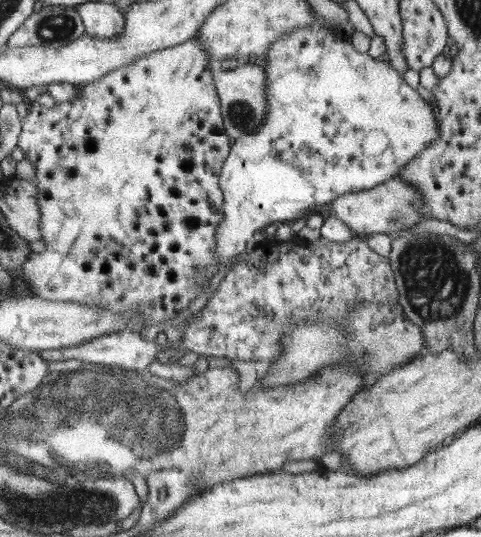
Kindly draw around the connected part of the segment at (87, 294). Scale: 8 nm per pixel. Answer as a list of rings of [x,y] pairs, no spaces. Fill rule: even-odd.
[[[198,37],[195,39],[185,41],[183,44],[175,45],[171,48],[161,49],[156,52],[150,52],[132,60],[129,65],[124,65],[119,69],[114,69],[112,72],[108,73],[106,76],[94,81],[93,83],[88,83],[87,85],[79,85],[80,94],[78,94],[78,99],[68,100],[66,102],[57,102],[53,107],[46,108],[44,105],[37,102],[31,103],[28,106],[28,115],[22,119],[21,122],[21,132],[18,140],[18,147],[24,151],[26,159],[32,161],[34,169],[36,169],[36,189],[39,190],[39,211],[40,211],[40,233],[42,233],[42,243],[46,245],[42,252],[30,252],[28,258],[24,261],[22,269],[20,269],[20,281],[26,285],[26,289],[32,293],[32,298],[46,299],[48,301],[74,301],[74,303],[84,303],[88,307],[98,307],[98,309],[106,309],[106,311],[112,311],[112,313],[120,313],[124,317],[132,317],[134,311],[142,313],[142,319],[144,319],[144,329],[148,327],[158,327],[170,319],[174,319],[180,311],[188,309],[190,303],[198,297],[198,289],[200,289],[200,277],[213,277],[218,271],[218,258],[216,258],[216,231],[218,231],[218,225],[222,223],[225,219],[224,211],[222,210],[222,203],[224,203],[223,193],[220,189],[219,177],[221,169],[225,159],[228,157],[228,151],[230,151],[230,137],[226,135],[227,131],[224,131],[225,125],[222,125],[222,116],[220,115],[220,99],[219,93],[216,89],[216,85],[212,80],[211,73],[208,73],[208,60],[210,60],[210,55],[206,49],[202,49],[202,45],[198,43]]]

